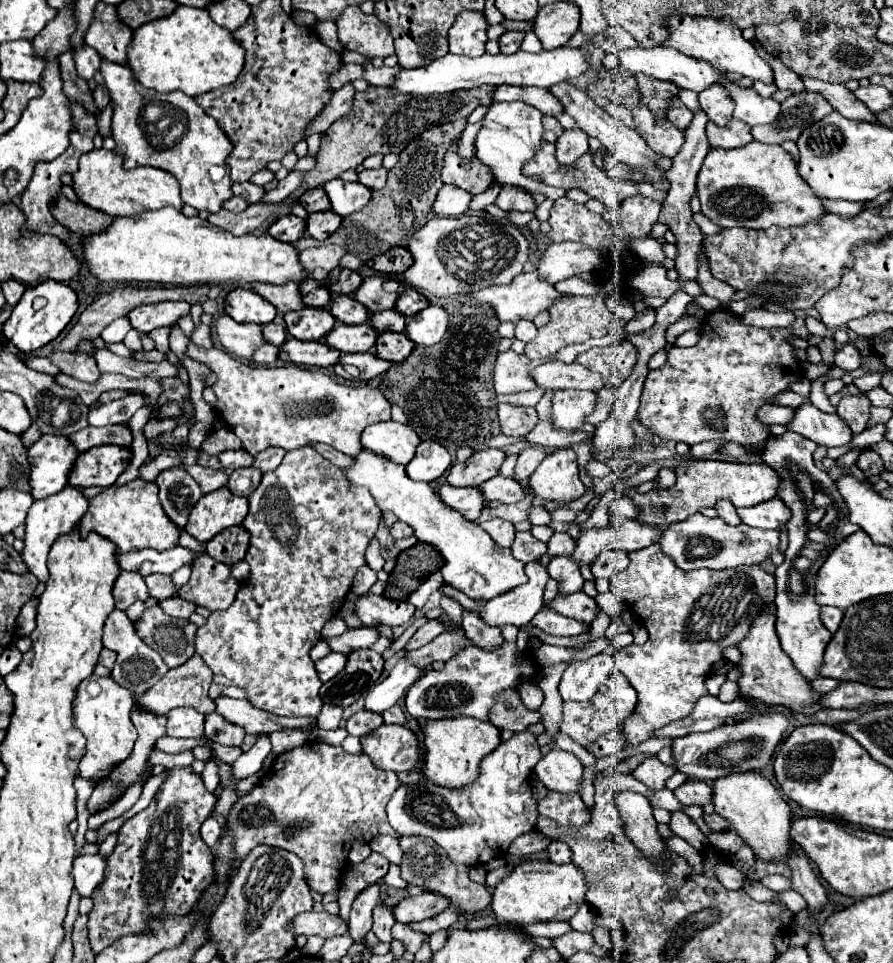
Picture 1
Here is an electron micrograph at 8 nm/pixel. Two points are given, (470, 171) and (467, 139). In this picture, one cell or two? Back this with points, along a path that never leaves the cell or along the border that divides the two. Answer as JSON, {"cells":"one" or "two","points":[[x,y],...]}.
{"cells":"two","points":[[457,141],[457,153],[458,156],[462,158],[462,160],[469,162],[472,161],[475,157]]}

